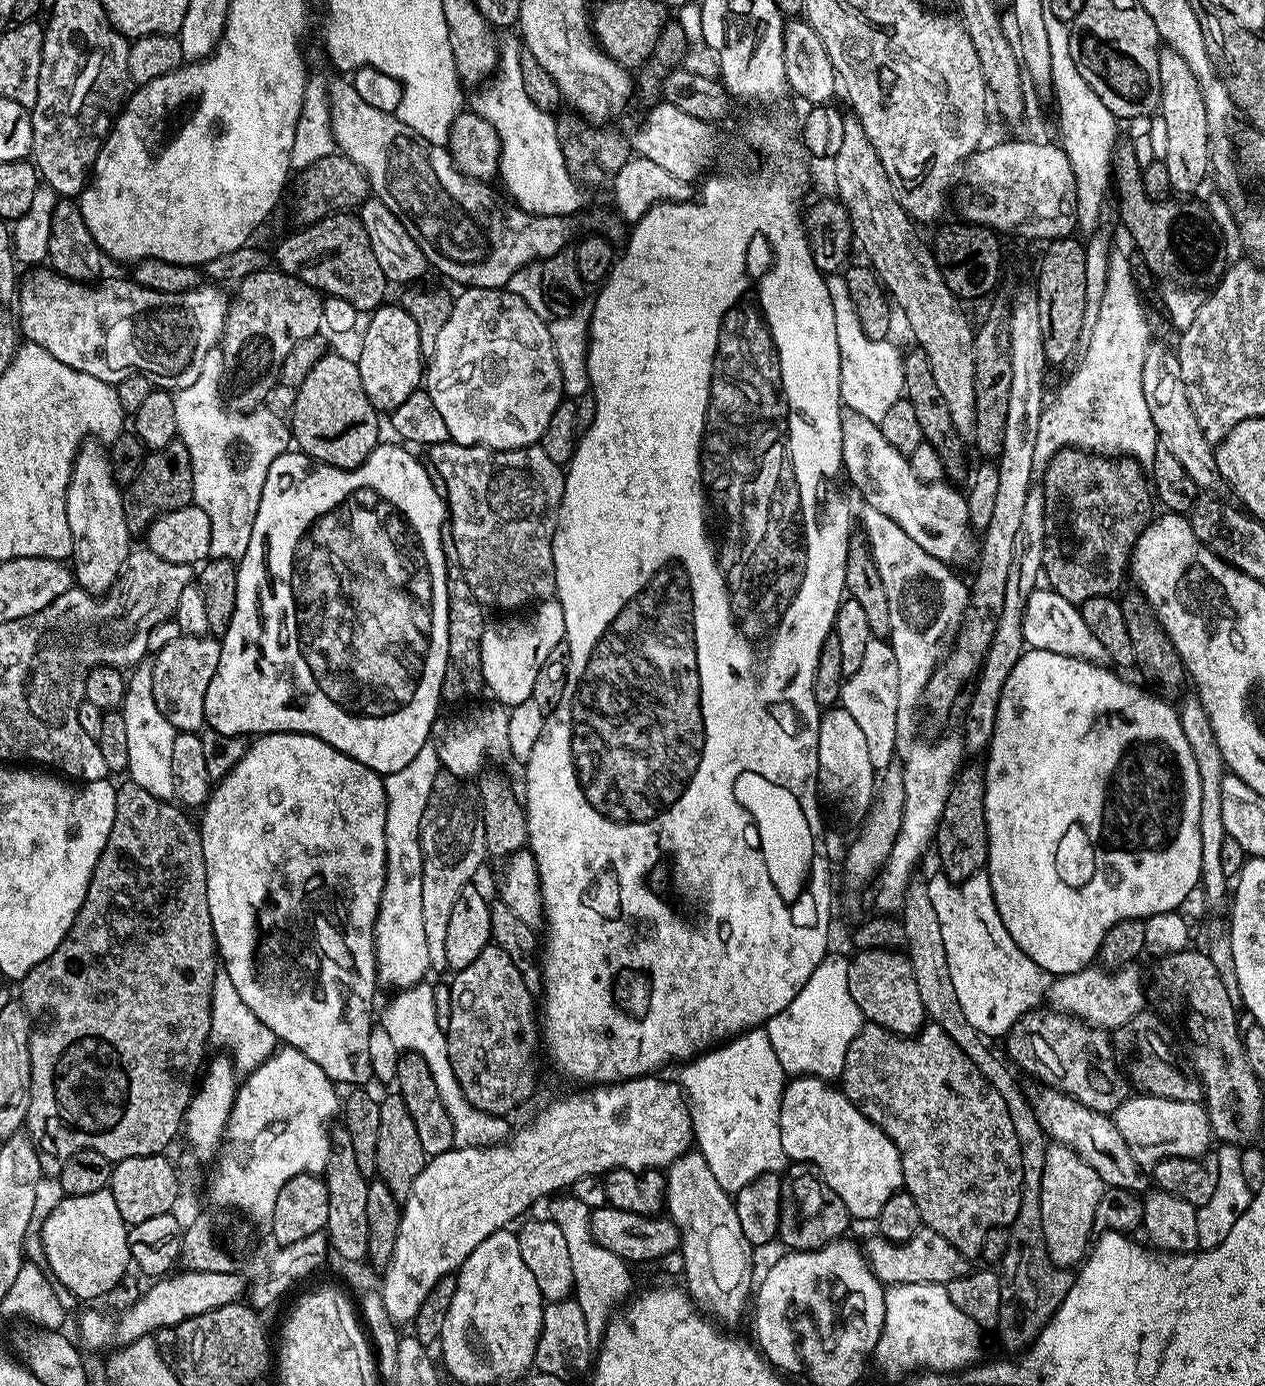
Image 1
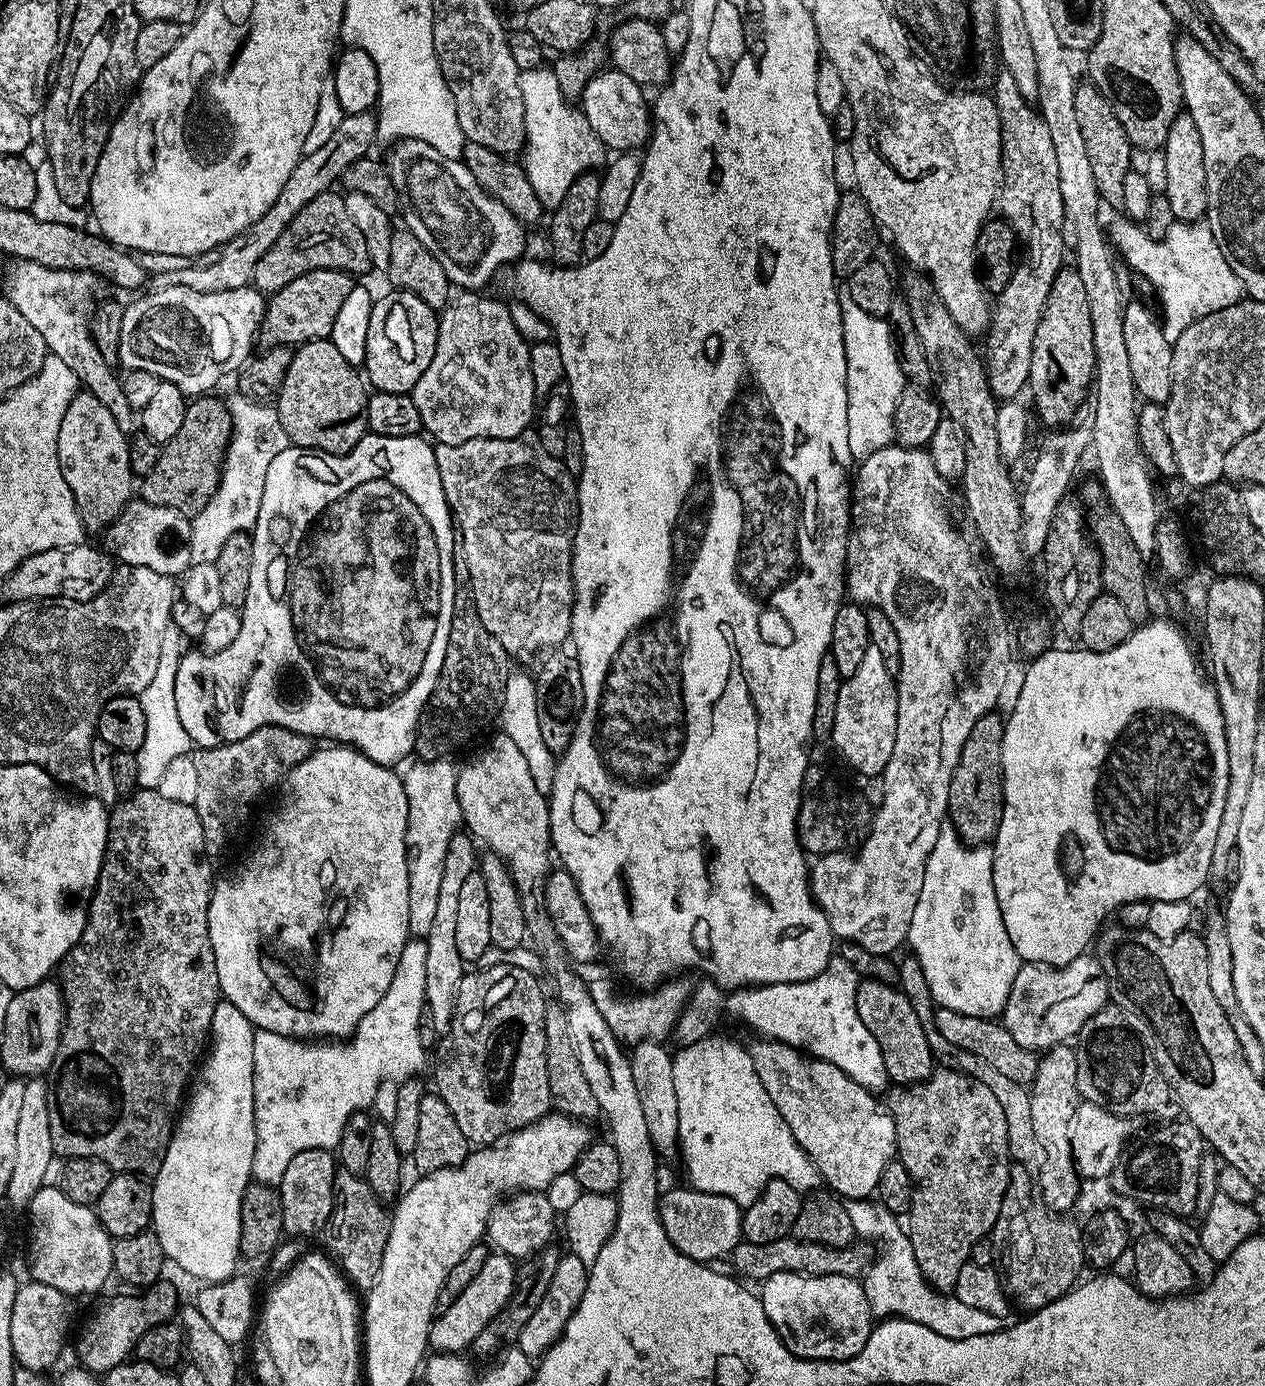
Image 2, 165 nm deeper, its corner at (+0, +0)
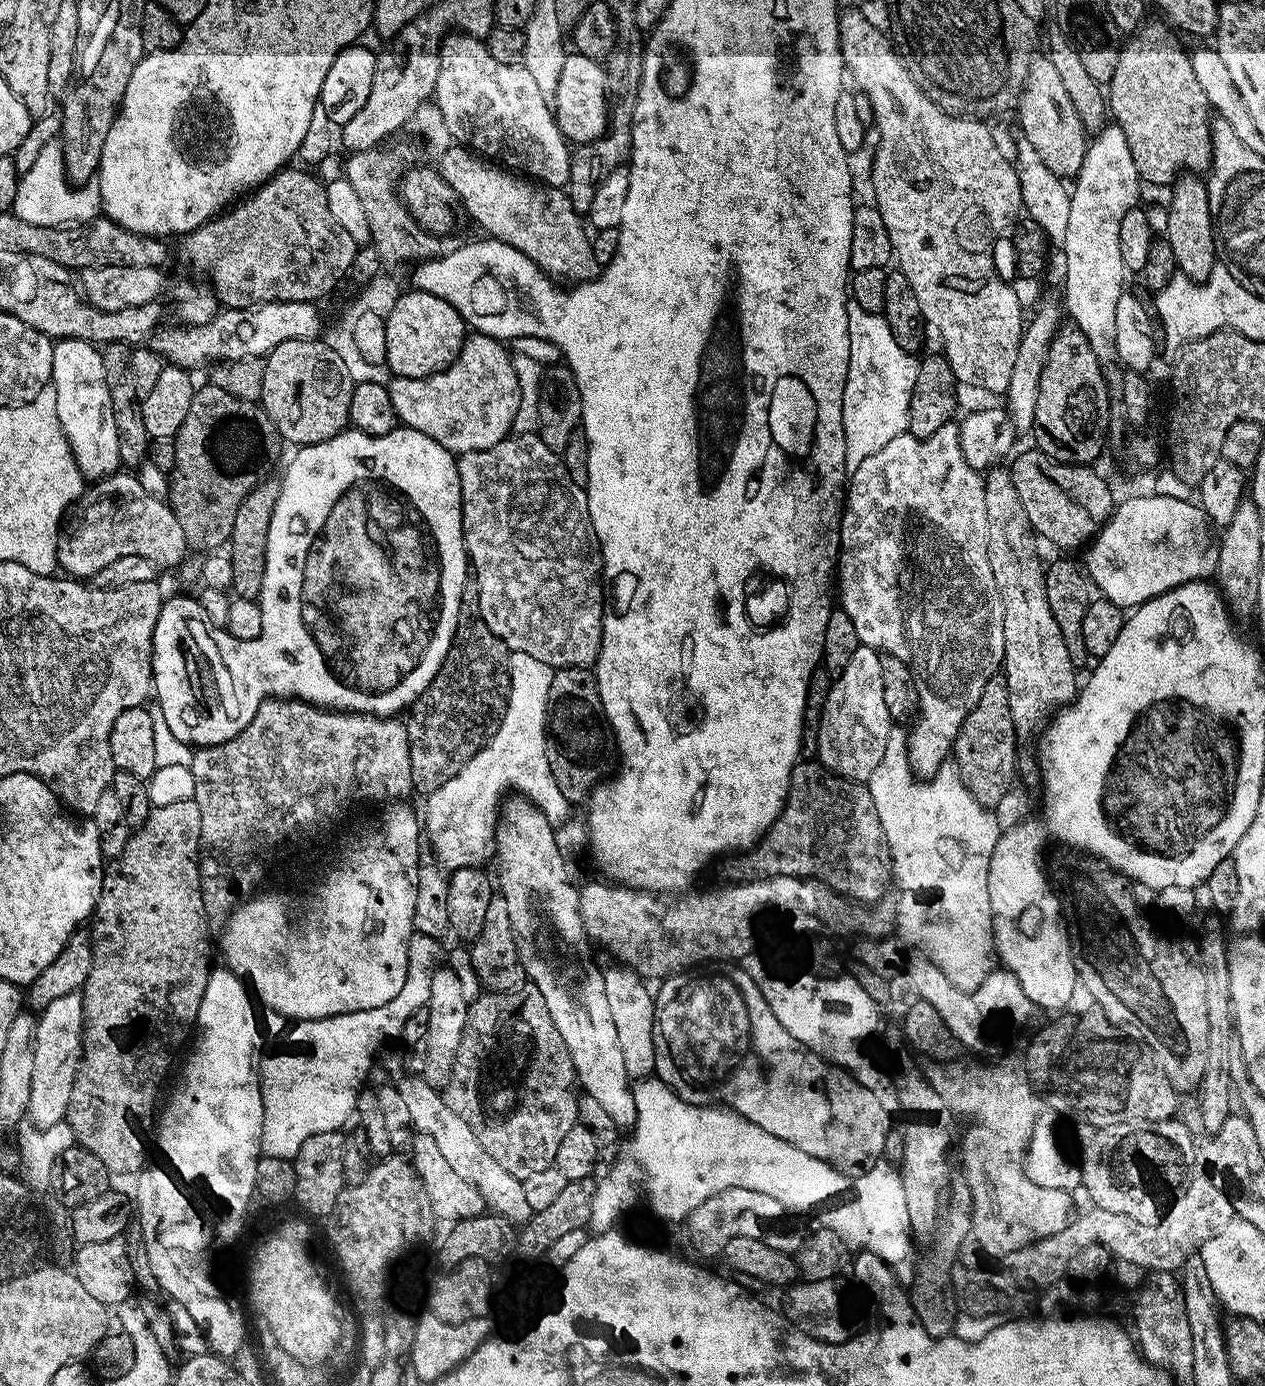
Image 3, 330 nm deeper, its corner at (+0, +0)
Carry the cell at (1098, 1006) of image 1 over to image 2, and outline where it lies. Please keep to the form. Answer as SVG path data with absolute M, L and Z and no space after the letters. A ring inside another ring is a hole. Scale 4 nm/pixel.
M1095 955L1079 956L1061 968L1024 962L1018 970L1018 978L1014 978L1014 986L1010 986L1002 1023L1018 1046L1047 1050L1079 1037L1082 1026L1109 1003L1108 979Z

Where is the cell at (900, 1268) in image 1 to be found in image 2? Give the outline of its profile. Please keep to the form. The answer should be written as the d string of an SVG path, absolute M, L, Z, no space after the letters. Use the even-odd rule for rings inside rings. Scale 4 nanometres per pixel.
M791 1235L778 1242L762 1242L761 1244L741 1242L730 1254L730 1261L732 1260L733 1266L736 1267L735 1275L745 1281L763 1282L774 1274L783 1272L793 1272L803 1276L850 1276L856 1278L867 1269L870 1263L870 1255L868 1256L867 1250L856 1247L831 1248L822 1246L818 1242L797 1240L795 1236Z

